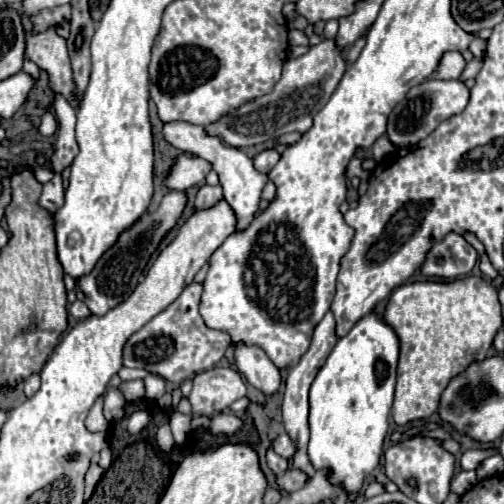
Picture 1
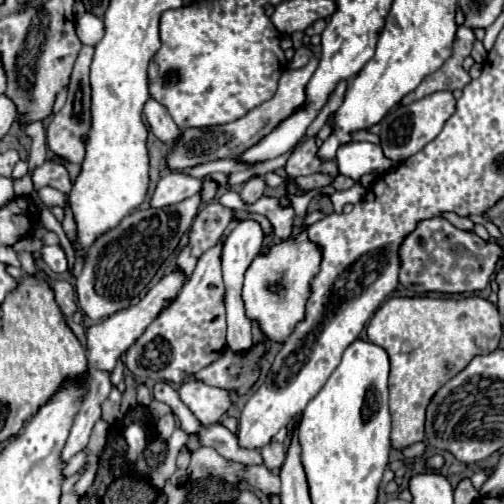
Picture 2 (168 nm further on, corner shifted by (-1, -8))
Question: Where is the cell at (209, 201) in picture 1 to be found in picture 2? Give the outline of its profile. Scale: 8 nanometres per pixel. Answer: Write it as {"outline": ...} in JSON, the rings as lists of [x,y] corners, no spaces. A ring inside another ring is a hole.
{"outline":[[[215,200],[201,208],[189,230],[189,244],[181,250],[177,258],[177,266],[183,268],[187,276],[191,276],[199,256],[219,242],[223,230],[229,226],[231,220],[233,220],[231,210]]]}

